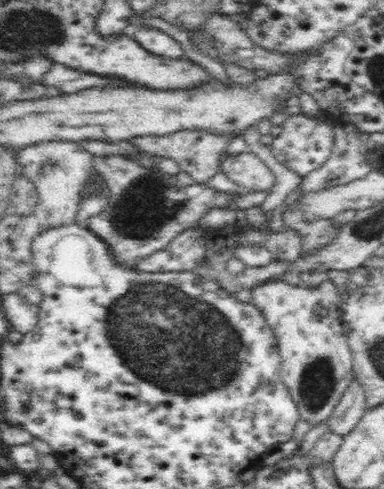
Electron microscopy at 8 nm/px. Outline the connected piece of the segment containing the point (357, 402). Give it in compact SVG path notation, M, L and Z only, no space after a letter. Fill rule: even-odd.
M352 378L352 382L348 384L336 408L332 410L332 414L327 419L328 430L342 437L346 436L368 409L364 387L356 378Z

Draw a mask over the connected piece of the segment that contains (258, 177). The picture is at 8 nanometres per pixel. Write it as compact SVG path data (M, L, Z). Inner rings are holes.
M249 151L237 155L226 155L222 152L218 166L230 181L238 184L245 192L270 191L276 184L270 168Z

